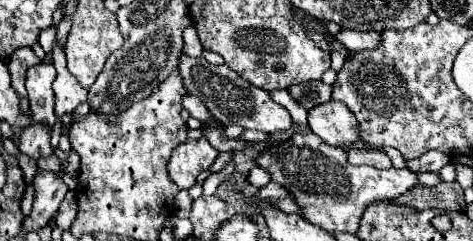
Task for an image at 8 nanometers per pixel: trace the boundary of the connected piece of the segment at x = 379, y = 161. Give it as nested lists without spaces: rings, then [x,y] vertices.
[[[349,149],[347,155],[351,165],[373,165],[377,169],[391,167],[391,159],[379,149]]]

